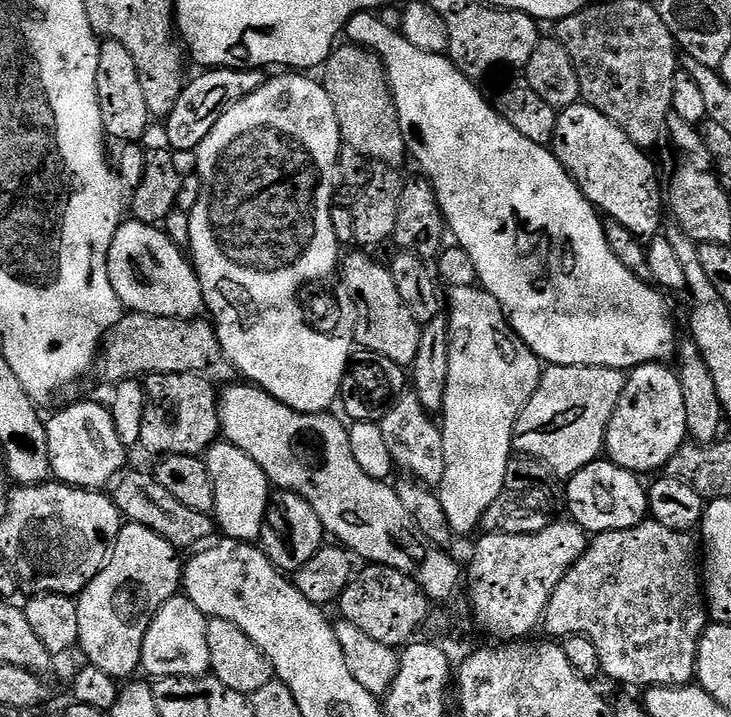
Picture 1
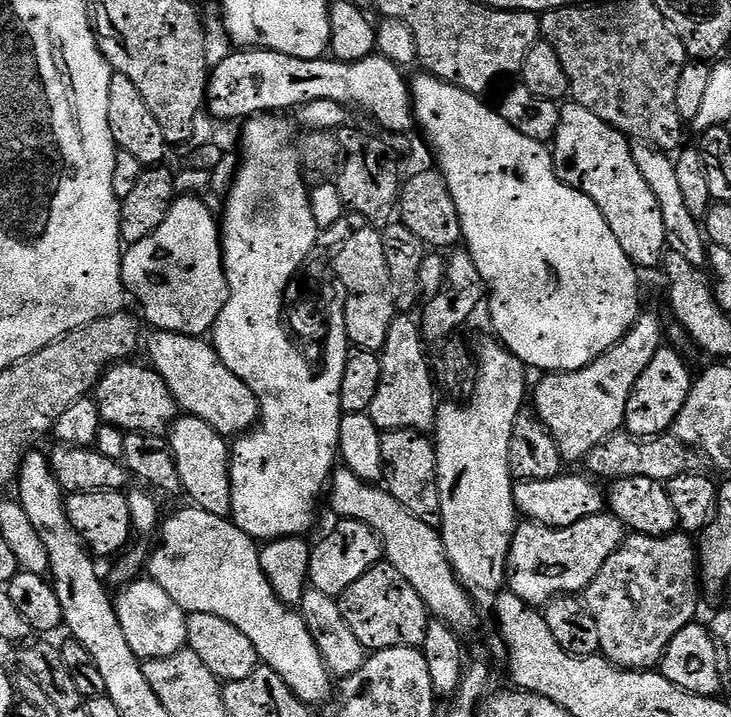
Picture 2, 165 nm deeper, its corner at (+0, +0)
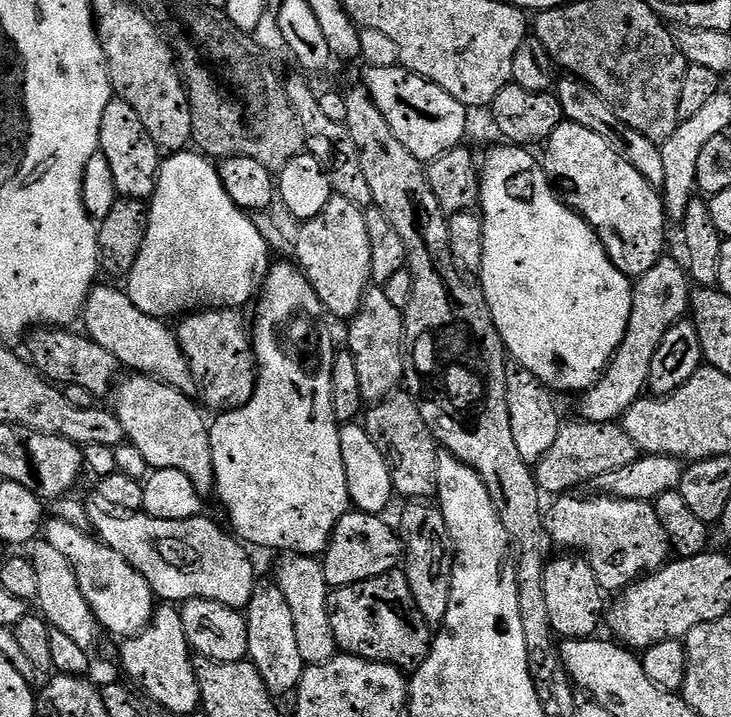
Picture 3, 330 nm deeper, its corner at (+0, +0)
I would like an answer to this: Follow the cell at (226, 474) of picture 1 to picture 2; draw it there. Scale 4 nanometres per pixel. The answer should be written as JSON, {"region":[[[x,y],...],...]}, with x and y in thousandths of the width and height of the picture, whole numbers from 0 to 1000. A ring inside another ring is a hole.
{"region":[[[248,579],[233,598],[233,629],[241,642],[250,690],[257,690],[264,704],[294,720],[311,721],[317,711],[317,672],[315,619],[294,603],[280,586],[269,580]]]}

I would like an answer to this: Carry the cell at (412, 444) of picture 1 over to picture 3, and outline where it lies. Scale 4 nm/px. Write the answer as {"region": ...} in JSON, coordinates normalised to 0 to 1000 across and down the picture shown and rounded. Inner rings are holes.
{"region":[[[509,399],[498,409],[492,431],[475,457],[473,485],[484,494],[484,506],[490,510],[490,534],[495,538],[495,555],[505,565],[518,563],[521,558],[538,551],[554,529],[551,434],[535,424],[524,400]]]}

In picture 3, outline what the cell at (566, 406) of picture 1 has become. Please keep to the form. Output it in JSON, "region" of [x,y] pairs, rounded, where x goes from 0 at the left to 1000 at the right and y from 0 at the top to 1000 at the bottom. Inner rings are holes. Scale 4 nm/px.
{"region":[[[903,361],[866,395],[865,431],[856,466],[821,524],[821,531],[792,554],[792,584],[825,591],[847,587],[867,559],[882,551],[889,505],[895,505],[895,494],[900,490],[906,471],[911,471],[911,460],[937,445],[944,435],[944,386],[940,372],[932,364],[929,368],[925,363],[914,361]]]}

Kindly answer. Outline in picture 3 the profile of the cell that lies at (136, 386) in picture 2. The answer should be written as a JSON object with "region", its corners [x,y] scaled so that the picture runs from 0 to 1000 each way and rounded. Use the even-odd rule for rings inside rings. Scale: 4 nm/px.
{"region":[[[56,455],[37,470],[37,495],[49,517],[60,529],[81,533],[88,538],[112,538],[112,544],[123,544],[129,555],[137,555],[148,545],[149,551],[166,523],[163,519],[167,519],[167,509],[156,499],[156,494],[150,494],[150,488],[140,488],[140,483],[134,483],[134,477],[124,474],[119,466],[103,469],[93,462],[98,460],[88,455]]]}

